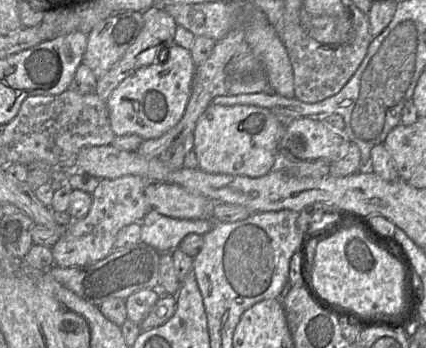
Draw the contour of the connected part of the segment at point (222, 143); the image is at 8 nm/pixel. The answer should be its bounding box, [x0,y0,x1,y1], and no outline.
[194,104,284,178]

